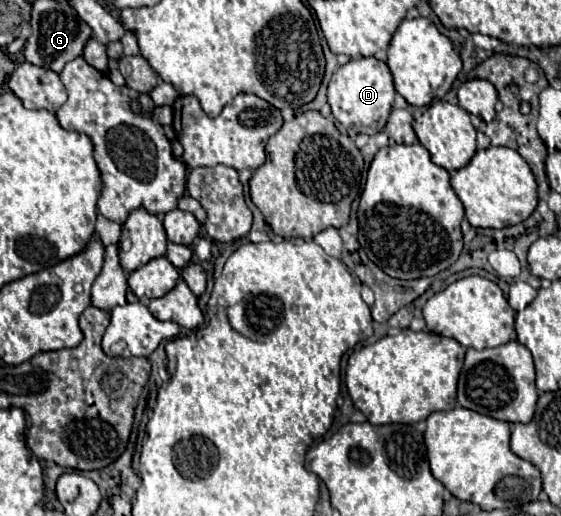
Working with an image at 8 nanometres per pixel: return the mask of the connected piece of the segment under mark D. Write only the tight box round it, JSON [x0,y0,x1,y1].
[328,57,394,139]

